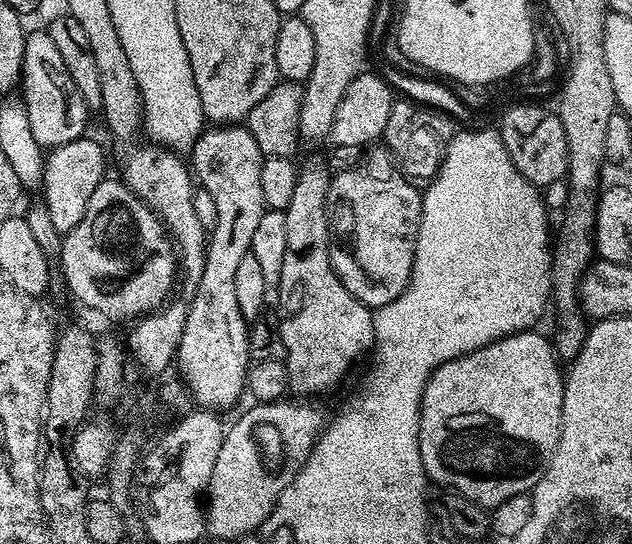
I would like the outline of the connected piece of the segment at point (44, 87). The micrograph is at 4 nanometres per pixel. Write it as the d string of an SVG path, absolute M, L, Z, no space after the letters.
M45 29L31 30L26 35L20 98L28 112L28 124L32 124L32 136L36 136L43 148L68 144L87 133L88 107L84 96L80 96L80 88L76 88L72 76L68 76L68 67Z

